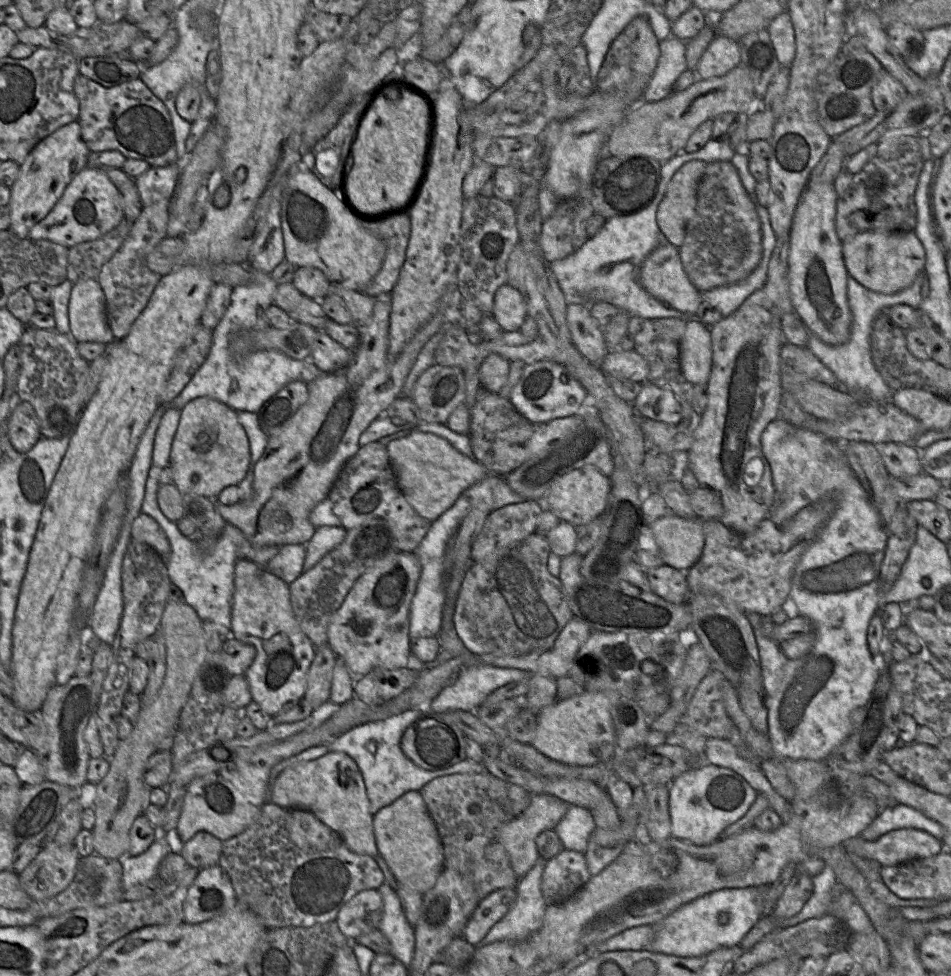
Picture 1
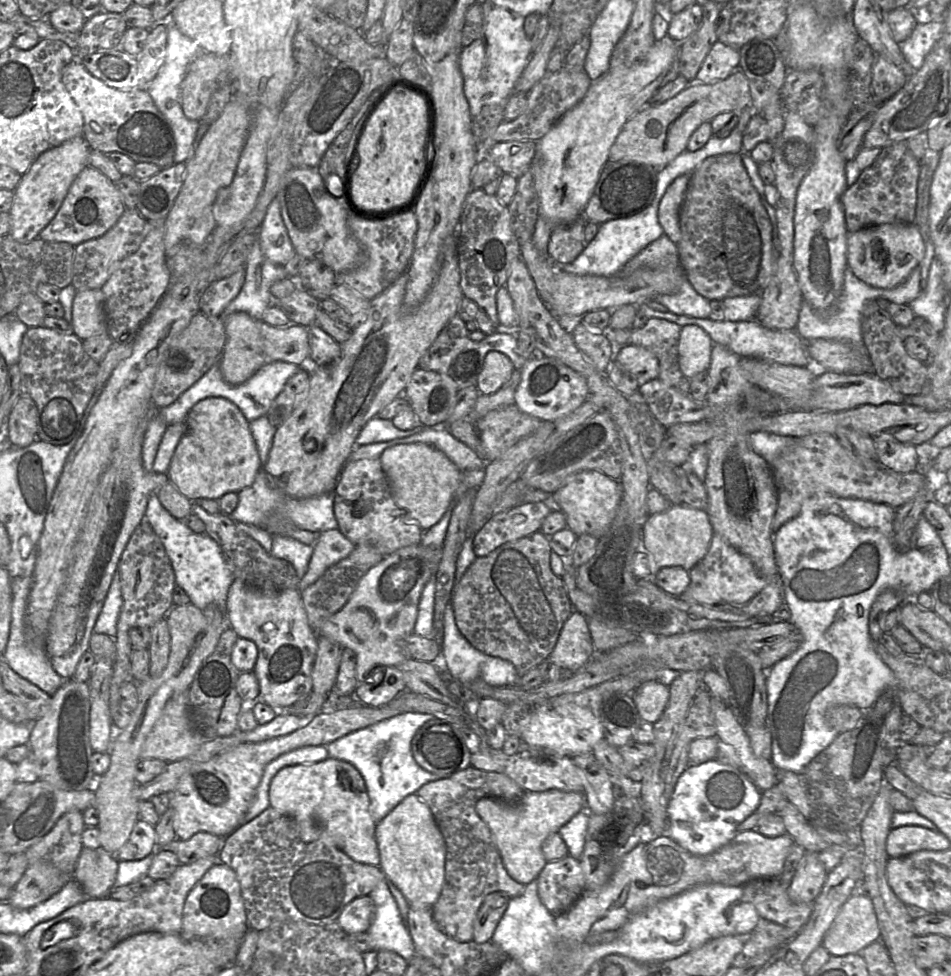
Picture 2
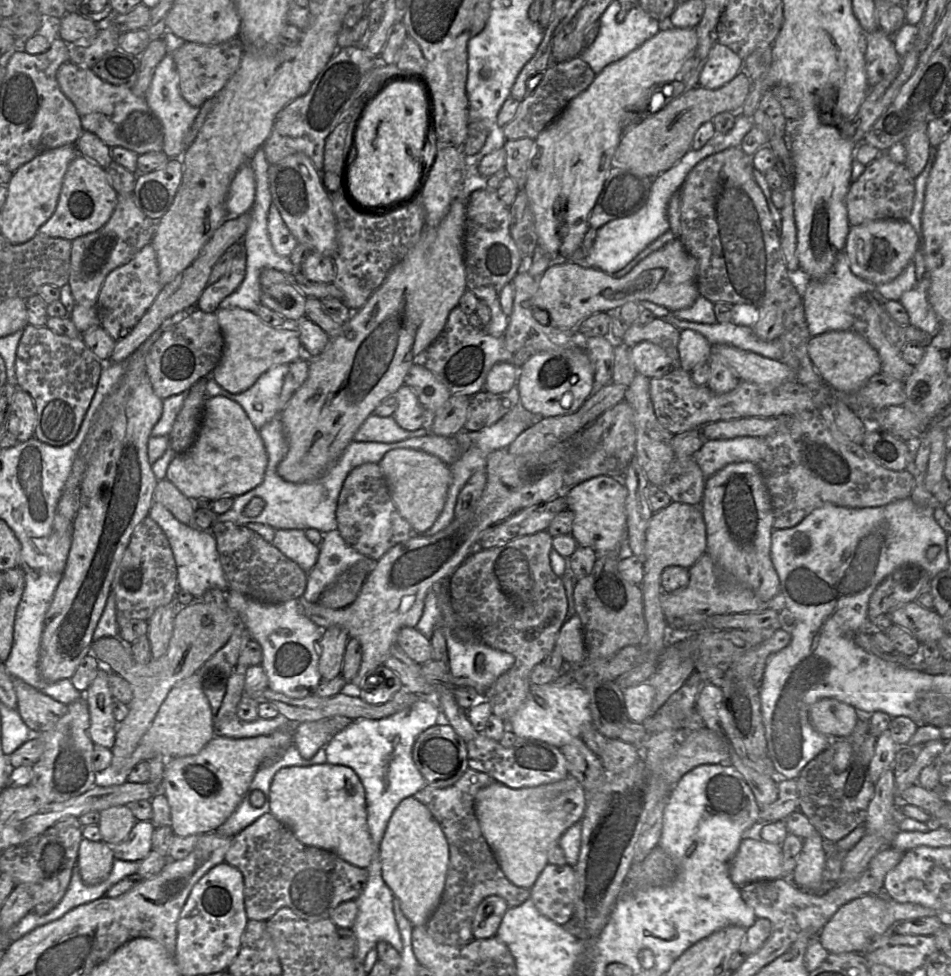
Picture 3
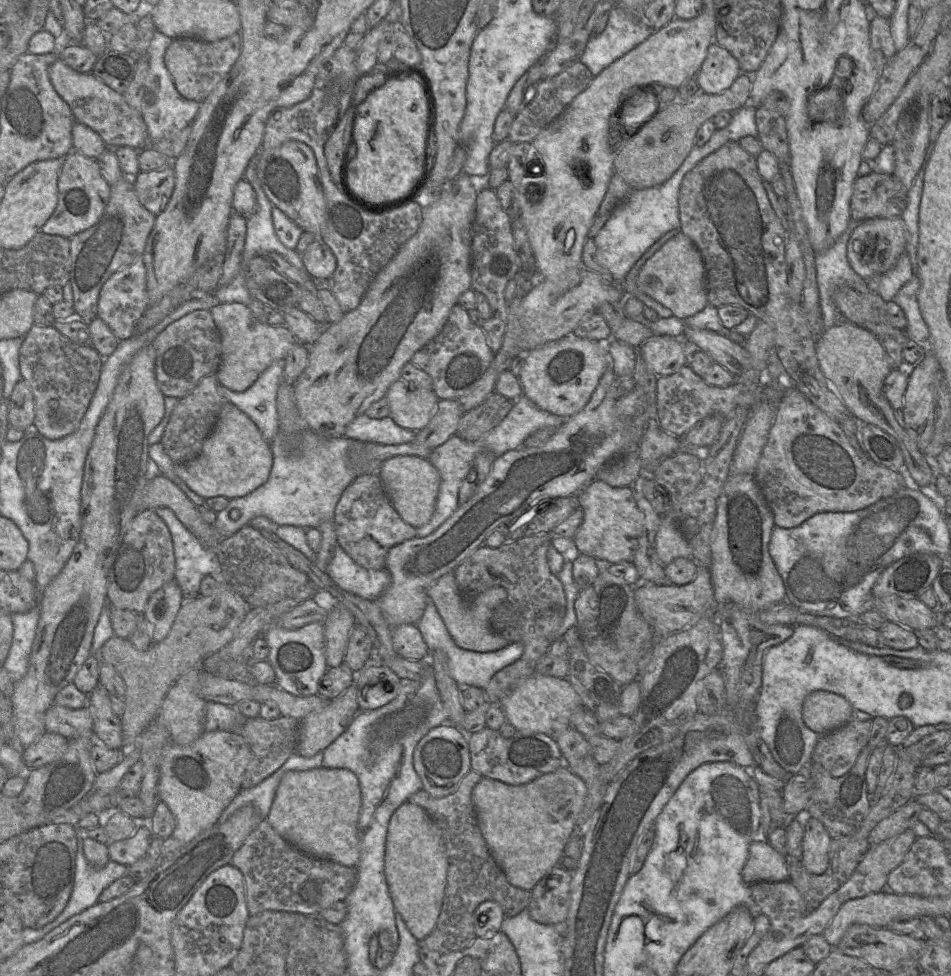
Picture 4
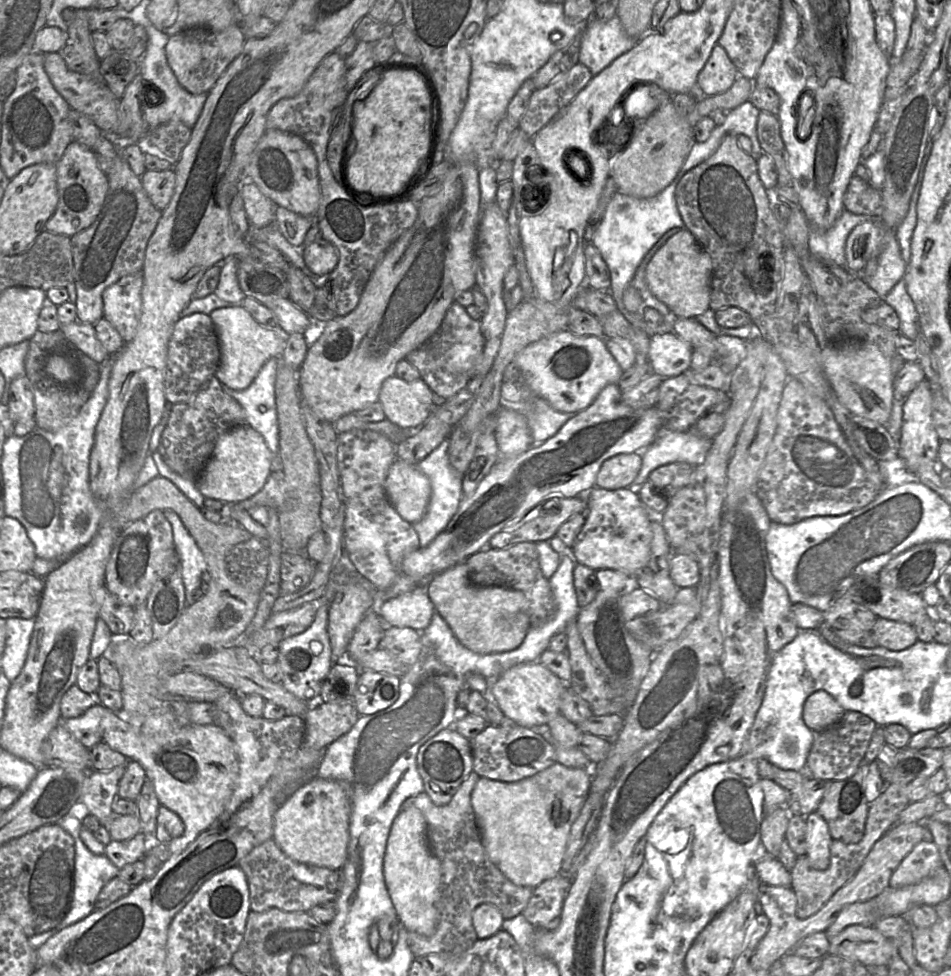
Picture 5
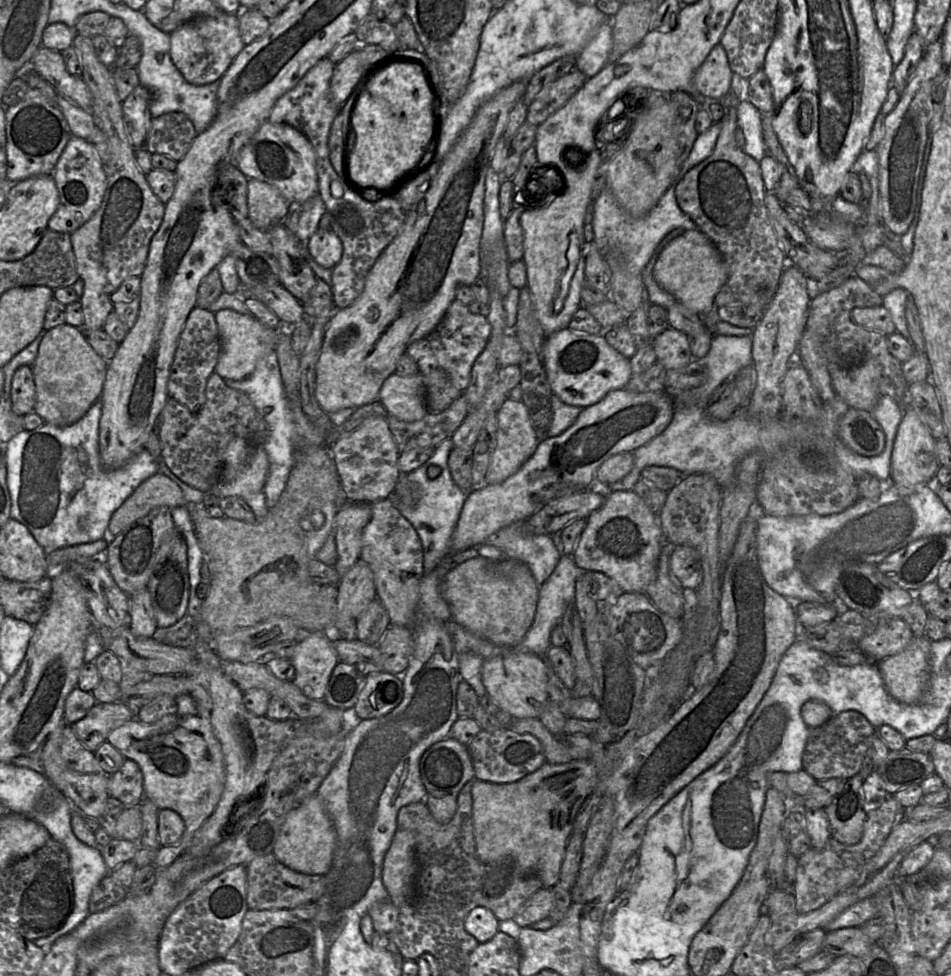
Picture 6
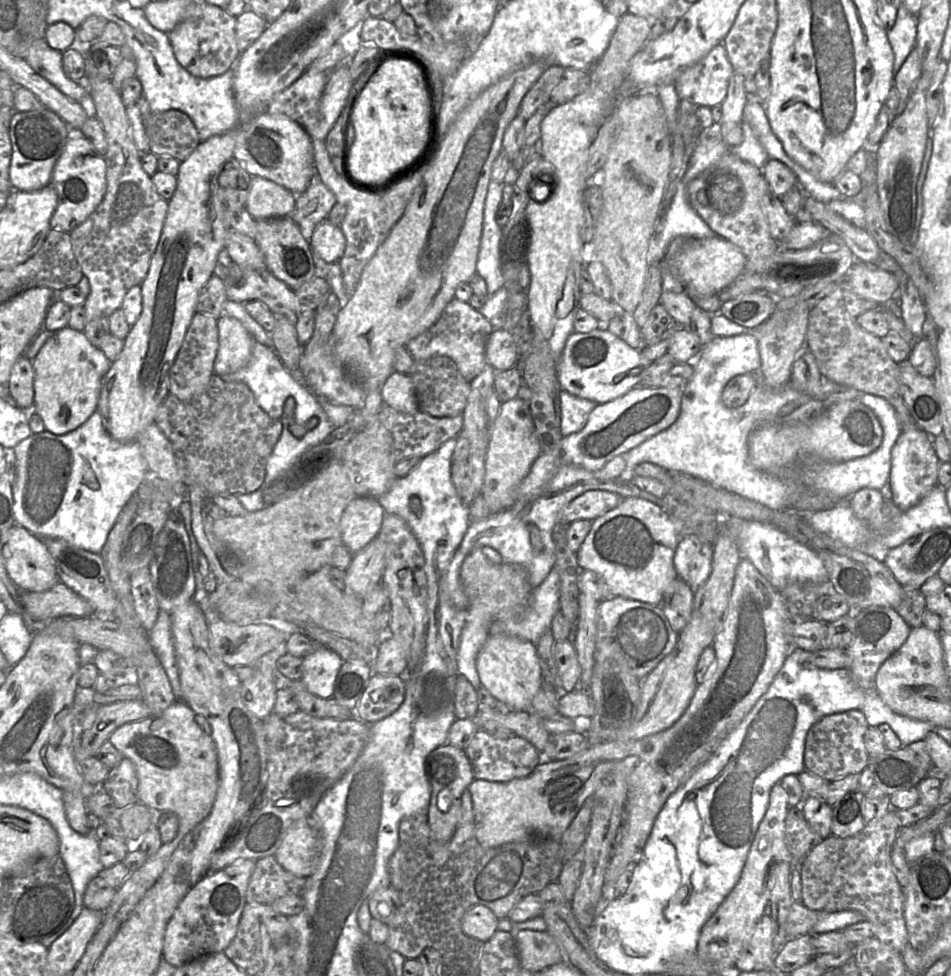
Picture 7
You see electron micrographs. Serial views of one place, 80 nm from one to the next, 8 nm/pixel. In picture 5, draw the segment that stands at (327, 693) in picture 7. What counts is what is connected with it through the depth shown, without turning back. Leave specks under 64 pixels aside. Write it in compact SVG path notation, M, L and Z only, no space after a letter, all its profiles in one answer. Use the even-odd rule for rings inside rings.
M318 604L316 617L311 626L304 632L279 642L277 663L282 671L283 687L302 700L313 702L320 698L321 687L332 665L333 658L328 636L329 606Z

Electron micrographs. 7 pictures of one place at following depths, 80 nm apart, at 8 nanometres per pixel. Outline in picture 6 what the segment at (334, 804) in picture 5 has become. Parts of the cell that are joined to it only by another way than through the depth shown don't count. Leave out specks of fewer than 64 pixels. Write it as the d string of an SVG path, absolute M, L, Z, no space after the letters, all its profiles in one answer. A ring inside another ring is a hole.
M316 794L309 796L286 816L273 848L273 854L286 867L309 875L325 875L331 868L336 832L323 802Z

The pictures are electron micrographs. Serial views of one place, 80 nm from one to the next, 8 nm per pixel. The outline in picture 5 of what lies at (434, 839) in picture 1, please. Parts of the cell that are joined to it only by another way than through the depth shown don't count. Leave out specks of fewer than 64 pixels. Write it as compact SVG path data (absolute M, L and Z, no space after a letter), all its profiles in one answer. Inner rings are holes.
M403 809L394 819L384 856L383 874L400 924L409 932L434 935L439 922L442 873L440 862L429 846L426 820L419 809Z

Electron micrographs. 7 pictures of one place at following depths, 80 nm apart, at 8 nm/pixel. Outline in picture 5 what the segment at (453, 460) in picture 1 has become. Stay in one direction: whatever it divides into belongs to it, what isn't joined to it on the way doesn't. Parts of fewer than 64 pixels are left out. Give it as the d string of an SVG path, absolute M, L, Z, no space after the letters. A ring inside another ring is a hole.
M396 459L383 486L390 503L404 520L415 524L424 517L430 501L431 484L417 464Z

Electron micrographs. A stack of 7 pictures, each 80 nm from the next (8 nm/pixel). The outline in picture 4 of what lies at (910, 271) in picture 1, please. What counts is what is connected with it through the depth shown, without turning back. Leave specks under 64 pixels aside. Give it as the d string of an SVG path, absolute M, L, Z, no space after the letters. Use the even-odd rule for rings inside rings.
M901 217L874 218L863 221L854 229L847 243L847 258L851 268L865 280L889 271L895 266L899 257L906 253L908 235L908 228Z

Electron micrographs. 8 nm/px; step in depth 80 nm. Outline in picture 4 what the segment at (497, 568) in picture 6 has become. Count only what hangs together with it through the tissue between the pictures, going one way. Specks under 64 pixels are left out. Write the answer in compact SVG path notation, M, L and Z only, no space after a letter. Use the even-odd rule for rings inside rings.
M450 572L431 585L428 596L435 604L449 634L458 647L474 652L492 652L510 644L509 640L494 631L491 626L493 612L507 599L507 591L504 588L487 589L474 600L467 602L459 591L454 572Z

